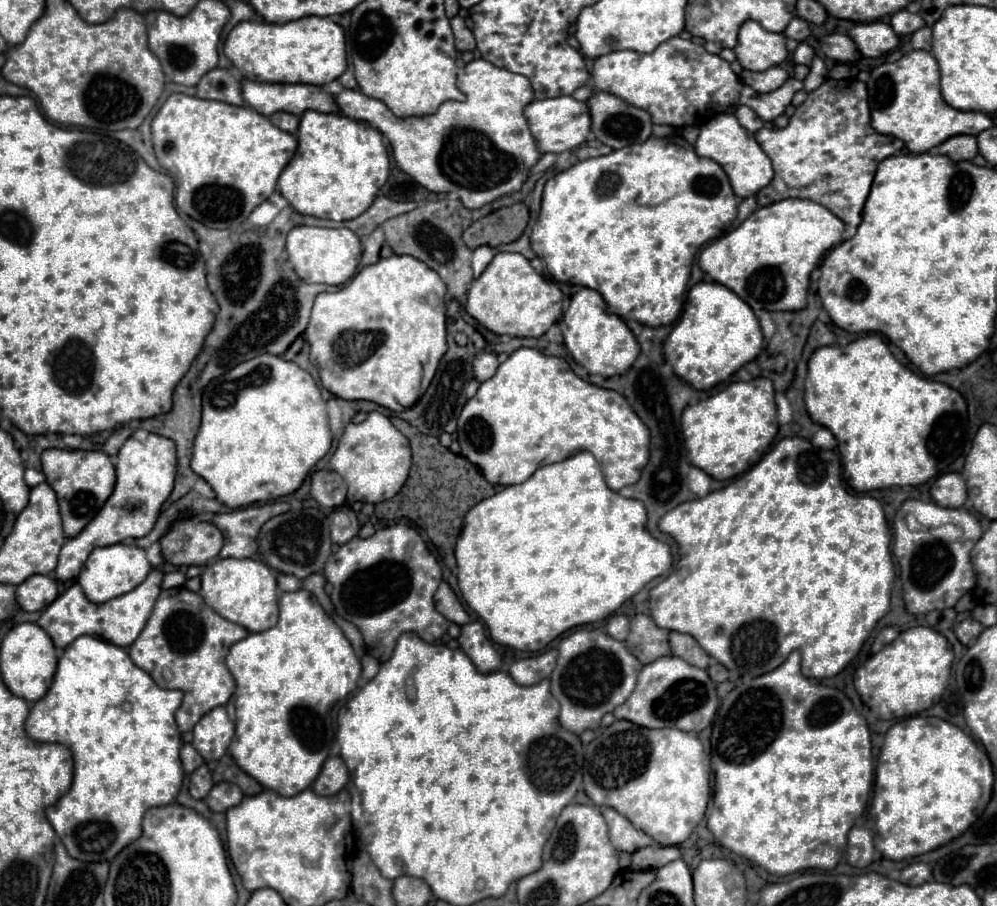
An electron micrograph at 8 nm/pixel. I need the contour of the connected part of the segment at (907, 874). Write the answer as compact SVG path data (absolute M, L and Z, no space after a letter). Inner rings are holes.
M913 863L901 871L899 881L905 885L921 885L921 883L929 881L931 877L933 877L931 867L927 863Z

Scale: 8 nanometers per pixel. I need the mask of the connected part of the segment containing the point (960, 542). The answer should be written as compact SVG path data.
M908 499L893 521L892 553L899 564L905 607L913 615L955 607L959 597L975 587L977 575L971 565L971 549L981 539L977 517L963 507L945 509L933 501Z

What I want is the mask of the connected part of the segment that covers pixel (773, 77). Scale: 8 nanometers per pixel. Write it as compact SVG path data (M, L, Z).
M769 67L769 69L763 71L763 73L743 71L739 77L741 77L741 81L743 81L745 85L753 87L757 93L769 93L769 91L781 87L789 75L787 75L787 71L781 69L781 67Z

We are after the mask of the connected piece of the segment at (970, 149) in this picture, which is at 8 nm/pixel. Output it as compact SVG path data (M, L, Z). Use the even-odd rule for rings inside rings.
M955 135L937 145L933 153L947 155L951 161L971 161L977 155L977 139L973 135Z

